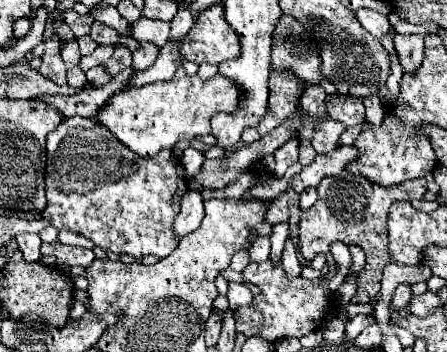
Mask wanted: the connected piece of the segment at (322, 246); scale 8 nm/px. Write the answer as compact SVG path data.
M339 173L339 175L331 175L325 177L319 187L319 199L313 207L309 207L307 211L301 211L301 223L299 223L299 243L301 243L301 253L305 259L313 259L317 253L327 253L329 245L333 241L343 241L345 245L359 245L365 251L367 263L363 267L363 271L359 273L359 285L357 285L357 295L353 297L353 303L359 305L367 305L371 301L375 301L379 297L379 283L383 277L383 269L385 265L389 265L391 255L389 255L389 233L387 233L387 211L391 207L393 201L413 201L413 199L423 199L427 191L427 181L407 181L403 185L393 185L391 189L383 189L381 185L371 185L367 181L367 177L355 177L353 173Z

